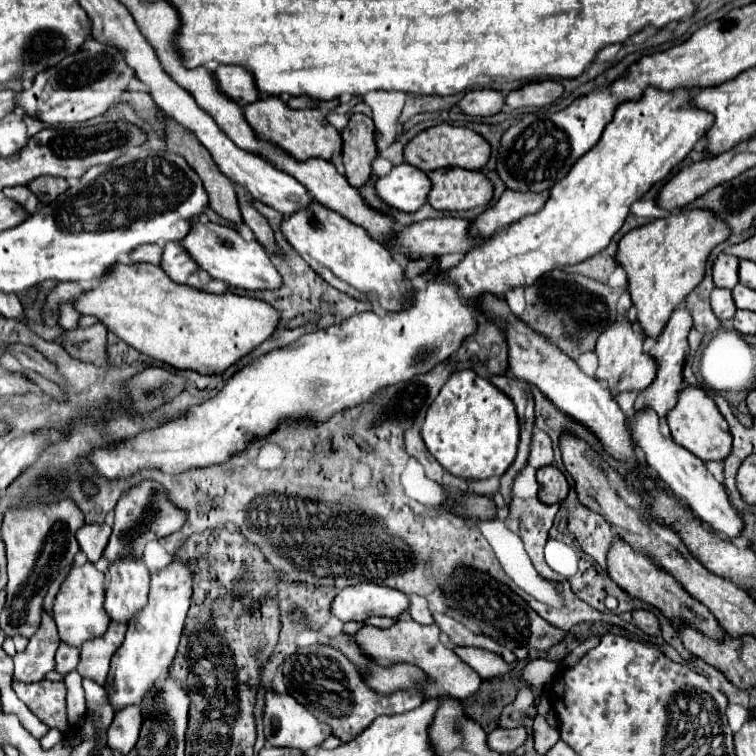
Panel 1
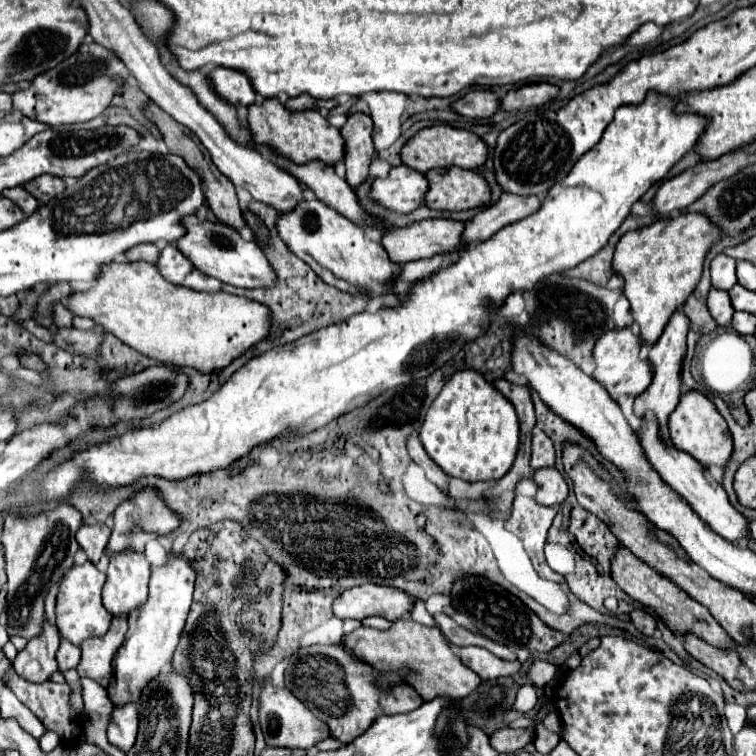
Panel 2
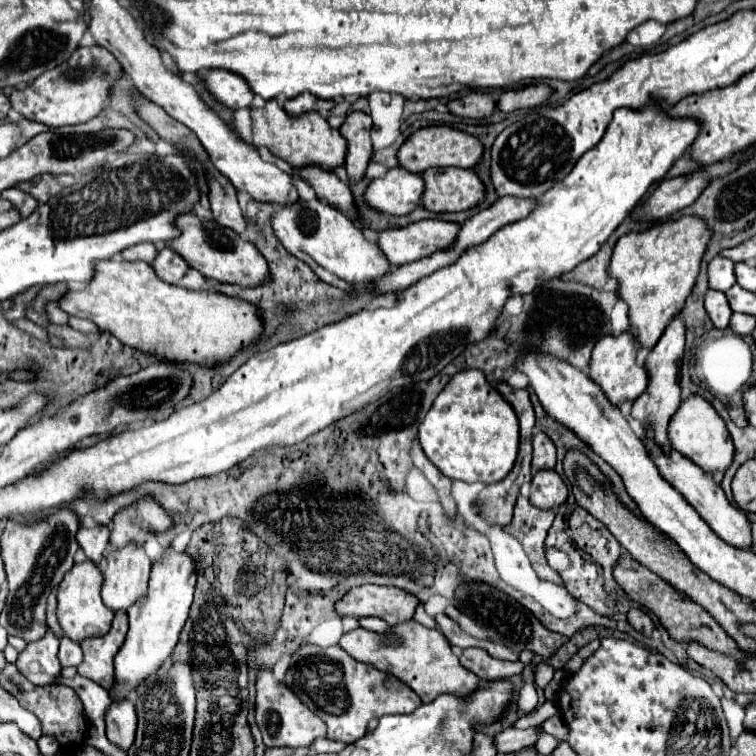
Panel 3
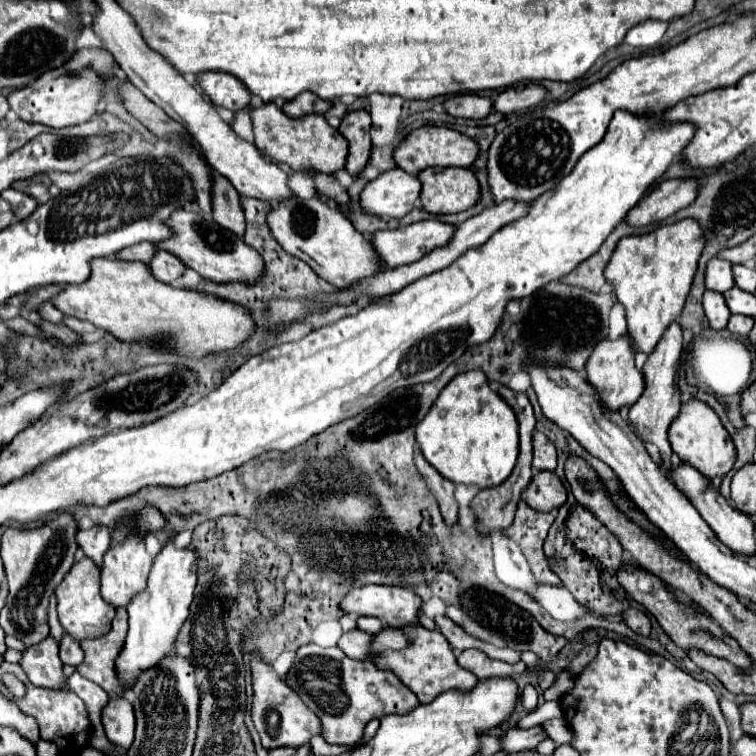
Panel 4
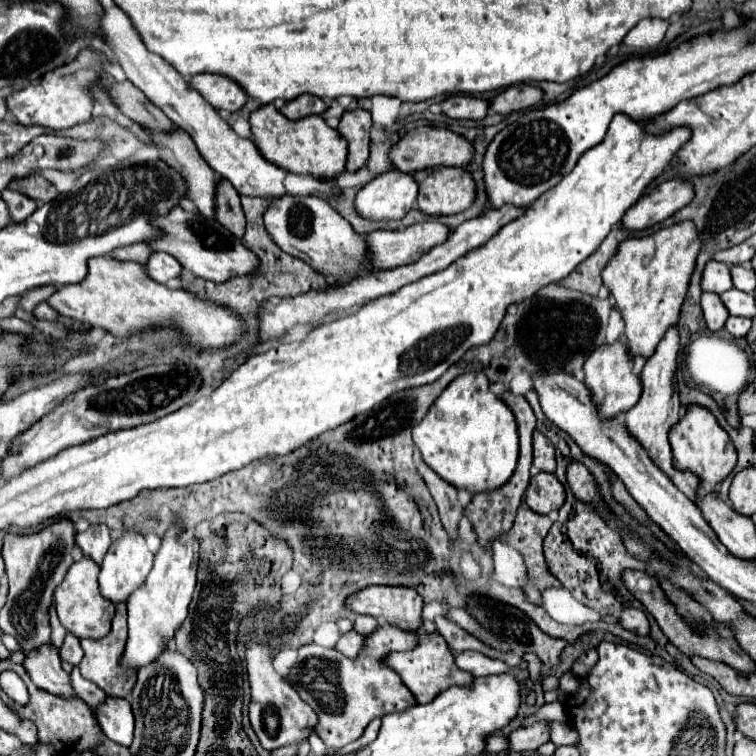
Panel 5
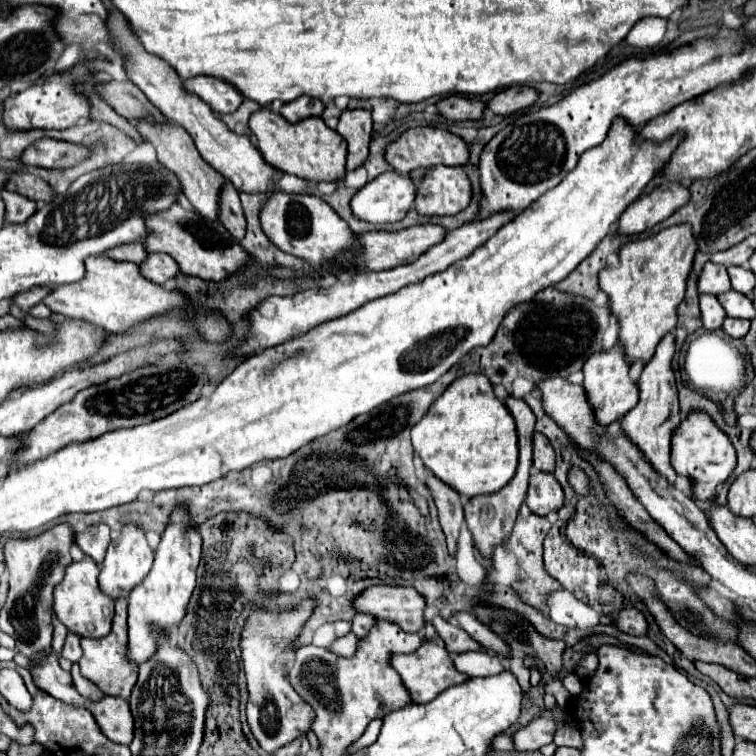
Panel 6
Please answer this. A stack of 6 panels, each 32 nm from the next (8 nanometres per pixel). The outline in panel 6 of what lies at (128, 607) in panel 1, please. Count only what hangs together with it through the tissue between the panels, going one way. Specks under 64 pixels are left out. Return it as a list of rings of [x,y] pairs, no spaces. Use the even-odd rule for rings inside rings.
[[[126,524],[122,528],[120,536],[116,540],[112,540],[106,550],[106,558],[104,558],[104,564],[100,570],[102,592],[112,598],[118,598],[124,590],[132,590],[150,572],[152,562],[154,562],[154,552],[150,550],[144,532],[136,524]]]

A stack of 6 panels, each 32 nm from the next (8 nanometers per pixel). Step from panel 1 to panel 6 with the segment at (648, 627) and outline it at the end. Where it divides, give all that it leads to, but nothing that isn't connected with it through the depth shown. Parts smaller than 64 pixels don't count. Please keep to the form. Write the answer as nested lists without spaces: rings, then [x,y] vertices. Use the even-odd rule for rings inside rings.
[[[636,608],[620,610],[618,616],[614,618],[614,626],[616,626],[620,632],[632,634],[632,636],[642,636],[642,634],[646,634],[646,628],[648,628],[642,612],[636,610]]]

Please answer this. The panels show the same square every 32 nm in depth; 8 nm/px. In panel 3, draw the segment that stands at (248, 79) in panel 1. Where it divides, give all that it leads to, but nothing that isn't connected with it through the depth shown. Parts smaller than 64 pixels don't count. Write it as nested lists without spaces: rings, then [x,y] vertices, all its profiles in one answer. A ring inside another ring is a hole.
[[[206,70],[200,74],[200,80],[204,88],[210,92],[210,96],[230,110],[246,108],[252,104],[254,96],[248,84],[244,84],[244,80],[240,76],[234,76],[232,72]]]

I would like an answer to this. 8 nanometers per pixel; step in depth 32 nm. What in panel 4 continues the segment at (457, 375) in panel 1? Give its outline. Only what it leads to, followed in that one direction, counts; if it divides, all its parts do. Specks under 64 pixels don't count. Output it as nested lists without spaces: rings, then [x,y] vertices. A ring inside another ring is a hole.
[[[482,370],[458,374],[440,392],[414,434],[422,456],[454,484],[476,484],[478,488],[498,486],[512,474],[518,458],[516,414],[490,390]]]

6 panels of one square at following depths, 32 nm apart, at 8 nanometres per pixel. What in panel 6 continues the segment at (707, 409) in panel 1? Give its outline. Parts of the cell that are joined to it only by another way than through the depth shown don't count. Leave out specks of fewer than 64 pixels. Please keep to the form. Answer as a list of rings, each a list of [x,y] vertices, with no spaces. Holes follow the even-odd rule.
[[[690,412],[672,436],[672,468],[676,474],[690,480],[692,498],[706,502],[716,498],[716,488],[722,486],[736,468],[736,452],[728,436],[716,428],[712,418],[704,412]]]

